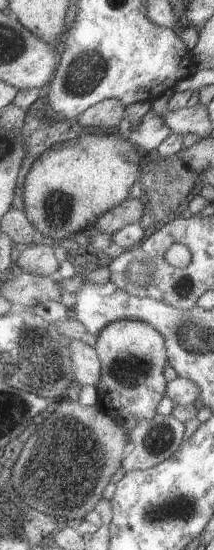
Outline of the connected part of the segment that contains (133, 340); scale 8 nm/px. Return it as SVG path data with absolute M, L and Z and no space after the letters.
M121 320L103 330L95 348L99 350L103 364L101 382L97 384L99 406L127 430L129 442L133 446L135 428L157 418L157 408L169 390L169 382L165 378L165 366L169 362L167 338L147 322Z

